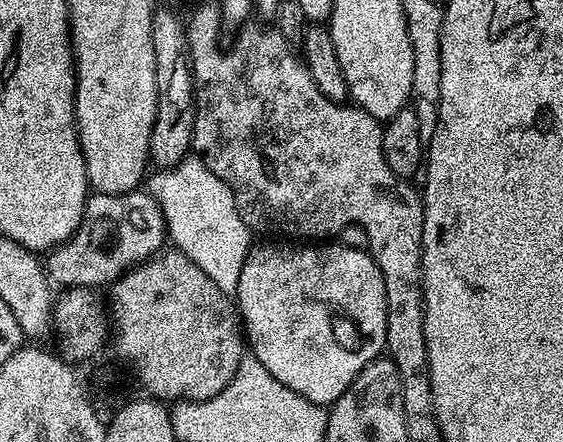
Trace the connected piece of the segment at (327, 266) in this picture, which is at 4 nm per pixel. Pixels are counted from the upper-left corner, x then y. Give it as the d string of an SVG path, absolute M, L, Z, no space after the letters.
M285 243L289 245L261 245L250 248L247 259L243 263L243 275L239 275L239 287L235 294L235 304L239 310L239 316L243 322L243 332L247 338L248 348L251 350L252 356L259 359L259 363L263 363L263 367L267 367L267 371L271 371L271 375L275 375L275 379L279 379L279 383L283 383L287 387L291 387L291 391L295 391L299 395L303 395L303 399L307 399L311 403L322 407L329 407L334 401L337 401L344 392L351 387L356 377L368 367L371 362L376 361L382 356L385 349L385 336L387 335L387 303L385 302L385 292L383 291L383 275L379 271L377 264L373 262L372 256L364 249L352 249L340 243L334 245L325 245L329 243Z

